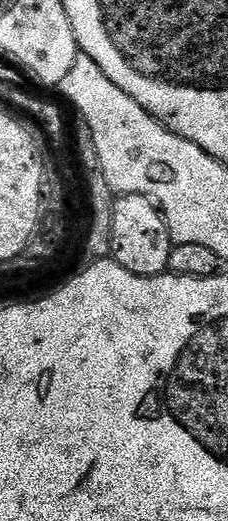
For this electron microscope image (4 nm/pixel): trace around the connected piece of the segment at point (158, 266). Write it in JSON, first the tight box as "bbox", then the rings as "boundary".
{"bbox":[110,194,173,276],"boundary":[[[141,194],[120,195],[113,206],[110,259],[138,276],[162,276],[169,266],[173,241],[159,205]]]}

